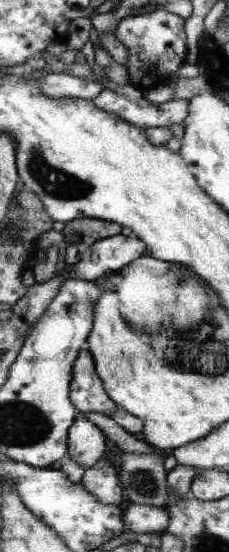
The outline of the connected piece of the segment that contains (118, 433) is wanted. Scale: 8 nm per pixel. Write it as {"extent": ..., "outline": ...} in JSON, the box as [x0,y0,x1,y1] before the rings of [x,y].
{"extent":[82,412,156,454],"outline":[[[96,412],[82,413],[97,427],[100,427],[100,430],[106,435],[106,438],[110,439],[121,450],[135,452],[136,454],[156,451],[146,441],[138,439],[137,436],[122,428],[110,415]]]}

